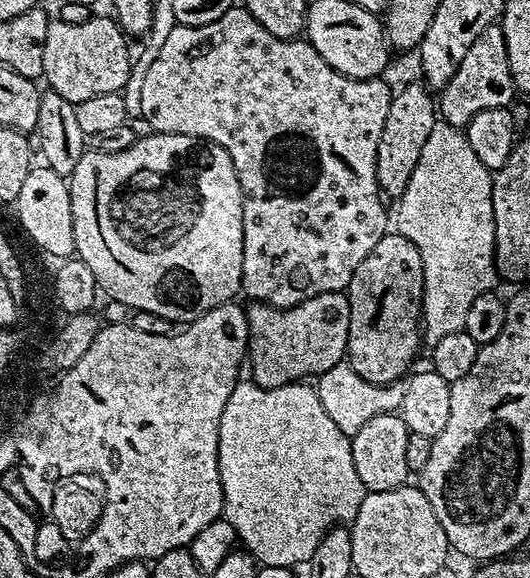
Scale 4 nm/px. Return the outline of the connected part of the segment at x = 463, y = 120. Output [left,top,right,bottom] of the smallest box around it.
[433,32,507,134]

